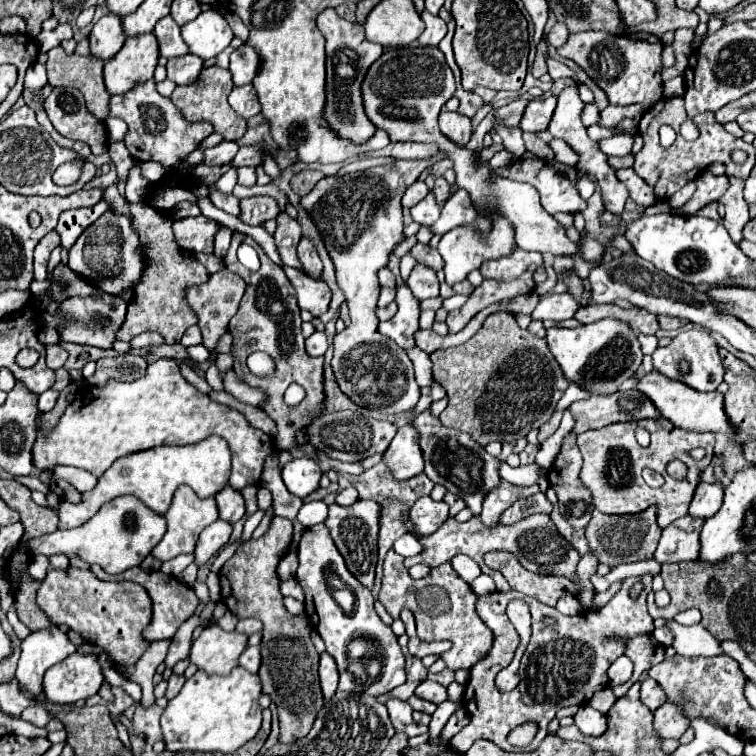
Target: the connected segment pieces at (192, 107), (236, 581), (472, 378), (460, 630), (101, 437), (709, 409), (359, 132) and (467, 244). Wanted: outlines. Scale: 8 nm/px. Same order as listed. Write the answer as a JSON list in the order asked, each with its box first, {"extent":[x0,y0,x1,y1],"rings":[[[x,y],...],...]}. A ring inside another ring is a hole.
[{"extent":[170,65,246,141],"rings":[[[214,65],[214,67],[208,67],[208,69],[202,69],[198,81],[190,83],[190,85],[182,85],[182,87],[176,87],[170,95],[172,103],[184,113],[184,117],[188,121],[212,121],[214,125],[214,131],[216,133],[222,133],[224,139],[228,141],[234,141],[238,137],[244,135],[246,131],[246,119],[240,117],[230,105],[228,105],[228,93],[232,91],[234,83],[232,83],[232,77],[230,77],[230,71]]]},{"extent":[218,519,324,743],"rings":[[[272,519],[270,529],[260,539],[244,541],[218,573],[222,585],[222,603],[240,619],[256,617],[264,623],[260,643],[262,667],[258,675],[262,679],[264,693],[278,707],[282,743],[292,743],[304,737],[310,731],[316,713],[324,705],[318,683],[320,655],[310,639],[312,625],[306,615],[292,615],[286,611],[282,593],[278,589],[280,579],[276,575],[276,567],[290,547],[292,531],[292,521]]]},{"extent":[430,311,568,445],"rings":[[[506,311],[488,315],[480,331],[464,345],[438,349],[430,355],[430,359],[432,359],[434,381],[440,383],[448,393],[448,407],[440,413],[440,421],[446,427],[470,433],[474,441],[478,441],[480,445],[486,445],[490,441],[500,441],[500,443],[516,441],[528,435],[532,429],[538,429],[552,417],[556,403],[560,401],[560,397],[568,387],[568,381],[560,365],[558,363],[554,365],[554,355],[550,353],[548,343],[530,335],[530,331],[522,331],[516,325],[514,315]]]},{"extent":[378,549,492,671],"rings":[[[390,549],[384,561],[384,577],[378,601],[382,601],[382,605],[394,619],[398,619],[404,607],[408,607],[416,617],[418,637],[422,641],[452,641],[452,649],[448,653],[442,653],[442,659],[452,671],[470,669],[476,661],[480,661],[480,657],[484,657],[488,645],[492,645],[492,631],[484,625],[484,621],[480,621],[474,609],[476,593],[464,579],[460,579],[450,563],[434,567],[428,577],[414,581],[402,563],[402,555]]]},{"extent":[32,359,272,491],"rings":[[[158,359],[148,365],[144,377],[140,377],[132,383],[110,379],[108,385],[104,385],[104,387],[88,385],[88,387],[80,389],[76,393],[74,401],[66,407],[66,411],[54,425],[54,429],[48,433],[42,433],[42,431],[36,433],[36,441],[32,447],[32,463],[38,471],[54,471],[56,465],[70,465],[70,467],[86,469],[86,471],[94,473],[96,477],[100,477],[116,459],[120,459],[128,453],[138,453],[138,451],[144,451],[148,447],[158,447],[158,445],[198,443],[208,435],[220,435],[222,439],[228,441],[228,445],[232,449],[230,485],[234,489],[240,491],[246,485],[254,485],[260,481],[260,475],[264,469],[262,465],[264,465],[266,457],[272,455],[272,439],[268,435],[260,433],[258,429],[252,429],[242,413],[238,413],[226,405],[214,403],[208,395],[200,393],[194,385],[190,385],[182,377],[176,361]]]},{"extent":[634,371,732,437],"rings":[[[650,371],[642,377],[634,375],[634,379],[638,381],[634,389],[638,389],[640,393],[644,393],[660,411],[660,415],[668,421],[672,421],[676,427],[682,429],[692,429],[692,431],[712,431],[712,433],[724,433],[728,437],[732,437],[732,425],[728,425],[728,417],[724,417],[724,397],[722,393],[696,393],[694,389],[688,389],[684,383],[680,381],[672,381],[668,377],[664,377],[658,371]]]},{"extent":[318,9,382,145],"rings":[[[326,9],[324,13],[320,13],[318,29],[326,37],[326,103],[324,103],[324,119],[328,121],[328,127],[336,133],[336,137],[348,139],[354,145],[362,145],[370,137],[374,137],[376,127],[368,119],[368,115],[364,111],[360,85],[362,85],[370,65],[382,55],[382,45],[366,41],[364,27],[338,17],[338,13],[334,9]]]},{"extent":[438,207,516,285],"rings":[[[476,207],[476,211],[478,211],[478,215],[482,215],[482,217],[486,217],[490,221],[492,229],[488,233],[482,233],[474,225],[460,225],[460,227],[454,227],[452,231],[448,231],[446,235],[442,235],[442,239],[438,243],[438,251],[440,251],[440,255],[442,255],[444,263],[446,263],[444,265],[444,273],[446,273],[446,283],[448,285],[454,285],[454,283],[466,279],[466,275],[470,271],[474,271],[474,269],[480,269],[480,265],[484,261],[512,255],[514,249],[516,249],[514,227],[512,227],[512,223],[506,217],[502,217],[502,215],[494,213],[494,211],[482,213],[478,207]]]}]

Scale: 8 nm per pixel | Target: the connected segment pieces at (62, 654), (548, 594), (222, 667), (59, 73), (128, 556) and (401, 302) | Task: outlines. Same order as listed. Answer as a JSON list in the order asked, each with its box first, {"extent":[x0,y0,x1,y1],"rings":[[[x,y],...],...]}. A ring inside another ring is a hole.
[{"extent":[16,627,76,695],"rings":[[[46,627],[40,631],[32,631],[22,641],[22,655],[18,661],[16,679],[32,693],[40,695],[40,681],[48,667],[64,661],[68,655],[76,651],[76,645],[70,643],[68,635],[58,627]]]},{"extent":[484,553,576,607],"rings":[[[486,553],[484,557],[490,569],[500,571],[514,591],[520,591],[528,597],[542,601],[544,605],[556,607],[556,601],[562,595],[574,595],[576,585],[566,577],[552,577],[552,575],[538,575],[526,571],[512,553]]]},{"extent":[190,625,248,675],"rings":[[[220,625],[206,627],[194,641],[190,661],[206,673],[228,675],[238,665],[238,657],[246,649],[248,635],[238,631],[224,631]]]},{"extent":[48,47,110,121],"rings":[[[62,47],[48,51],[48,83],[52,87],[78,87],[86,97],[88,111],[104,121],[108,117],[110,93],[102,79],[104,61],[98,57],[80,57],[76,53],[66,55]]]},{"extent":[26,495,166,575],"rings":[[[124,495],[104,503],[100,511],[82,527],[66,529],[66,531],[58,529],[54,533],[28,539],[26,549],[30,551],[30,555],[56,555],[56,553],[64,553],[68,557],[80,555],[86,563],[96,563],[106,573],[116,575],[130,567],[140,565],[146,559],[146,555],[150,555],[150,551],[158,545],[164,533],[166,533],[164,515],[154,513],[140,499],[132,495]]]},{"extent":[378,285,420,349],"rings":[[[398,285],[396,287],[396,303],[398,303],[398,313],[378,325],[378,331],[392,341],[396,341],[402,349],[408,349],[414,345],[414,333],[418,331],[418,317],[420,317],[420,301],[412,295],[410,287]]]}]

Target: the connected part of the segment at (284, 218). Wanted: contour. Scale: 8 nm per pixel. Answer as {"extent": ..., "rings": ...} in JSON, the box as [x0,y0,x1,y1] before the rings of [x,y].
{"extent":[274,211,304,271],"rings":[[[280,211],[276,221],[278,221],[278,227],[276,227],[276,233],[274,233],[274,241],[276,241],[276,247],[278,247],[278,253],[280,253],[282,261],[286,265],[294,267],[294,269],[304,271],[304,267],[302,267],[302,263],[298,261],[298,255],[296,255],[296,245],[302,237],[300,223],[290,219],[286,211]]]}

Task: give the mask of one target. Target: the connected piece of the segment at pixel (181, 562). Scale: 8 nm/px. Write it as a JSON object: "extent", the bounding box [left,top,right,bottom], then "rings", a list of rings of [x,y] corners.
{"extent":[160,555,194,577],"rings":[[[178,555],[178,557],[170,559],[170,561],[164,561],[162,567],[160,567],[160,571],[166,573],[166,575],[174,575],[174,577],[178,577],[178,575],[180,575],[192,561],[194,561],[194,555]]]}

